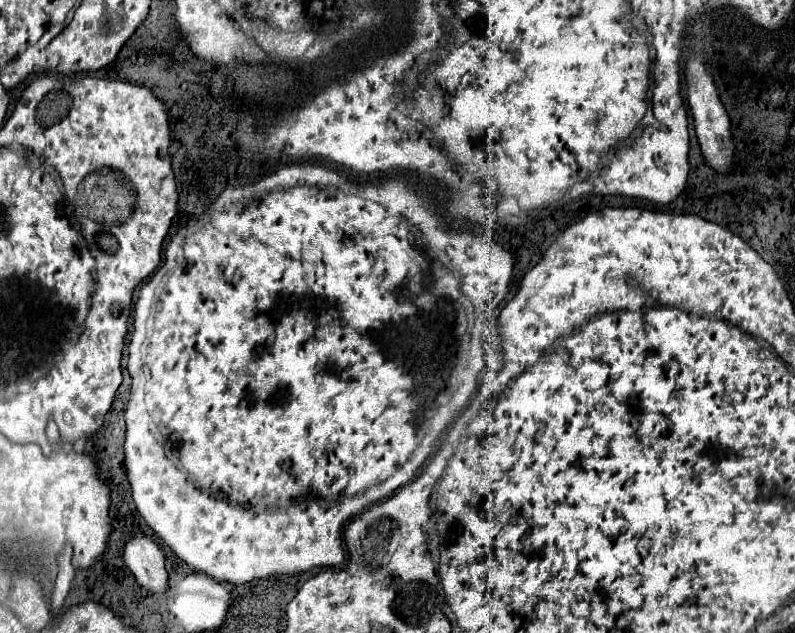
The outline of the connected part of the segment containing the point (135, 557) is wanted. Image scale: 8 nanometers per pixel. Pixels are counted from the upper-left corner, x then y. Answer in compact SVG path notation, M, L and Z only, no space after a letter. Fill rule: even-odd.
M149 536L129 538L123 548L123 562L143 588L151 592L167 590L167 572L163 564L165 556L153 538Z

